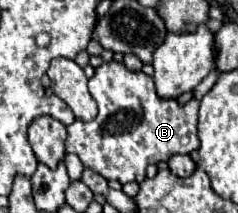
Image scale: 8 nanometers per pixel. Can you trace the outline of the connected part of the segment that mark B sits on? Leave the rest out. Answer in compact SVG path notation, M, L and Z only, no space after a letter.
M117 61L103 63L95 69L93 79L89 79L89 91L97 101L99 115L89 123L71 123L67 127L65 145L67 153L75 153L87 169L105 179L117 179L123 185L129 181L143 183L149 163L167 161L177 153L189 155L199 149L197 99L191 99L185 105L179 105L173 99L159 99L151 77L143 71L133 73Z

